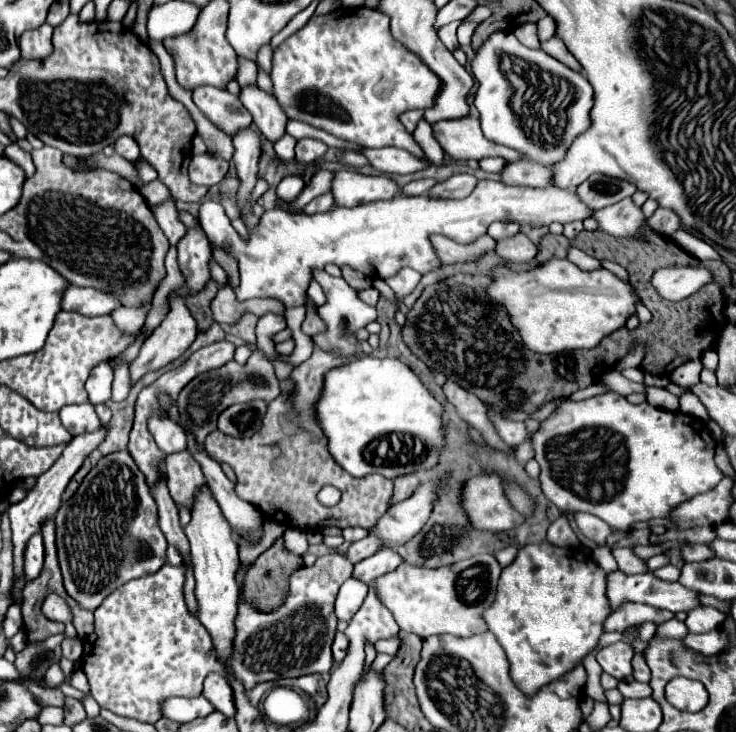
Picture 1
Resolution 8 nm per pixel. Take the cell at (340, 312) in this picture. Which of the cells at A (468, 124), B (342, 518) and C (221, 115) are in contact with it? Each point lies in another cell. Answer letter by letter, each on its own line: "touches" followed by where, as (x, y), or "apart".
A: apart
B: touches (331, 350)
C: apart

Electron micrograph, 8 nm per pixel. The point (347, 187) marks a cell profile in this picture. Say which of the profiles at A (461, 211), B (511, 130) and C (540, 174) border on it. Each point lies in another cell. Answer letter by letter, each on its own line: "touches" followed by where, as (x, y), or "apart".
A: touches (367, 203)
B: apart
C: apart

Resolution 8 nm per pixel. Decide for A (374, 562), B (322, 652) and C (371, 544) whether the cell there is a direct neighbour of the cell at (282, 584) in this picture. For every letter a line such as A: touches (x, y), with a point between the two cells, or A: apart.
A: apart
B: touches (277, 607)
C: apart

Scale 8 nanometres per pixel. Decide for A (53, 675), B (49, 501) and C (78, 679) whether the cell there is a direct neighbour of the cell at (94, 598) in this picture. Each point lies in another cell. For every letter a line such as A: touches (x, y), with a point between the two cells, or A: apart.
A: apart
B: touches (58, 509)
C: apart

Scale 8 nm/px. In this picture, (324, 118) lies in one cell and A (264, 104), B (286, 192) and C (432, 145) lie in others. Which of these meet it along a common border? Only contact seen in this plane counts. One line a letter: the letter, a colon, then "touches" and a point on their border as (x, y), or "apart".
A: touches (280, 108)
B: apart
C: touches (417, 144)

